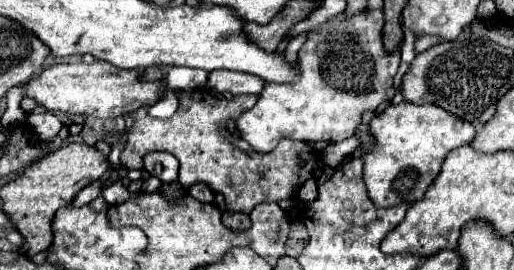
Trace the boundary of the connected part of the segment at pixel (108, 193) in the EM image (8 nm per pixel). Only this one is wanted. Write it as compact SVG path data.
M120 182L108 186L106 190L103 190L102 194L104 194L105 201L108 202L110 206L122 204L122 202L126 202L126 200L130 198L130 192L128 192Z

